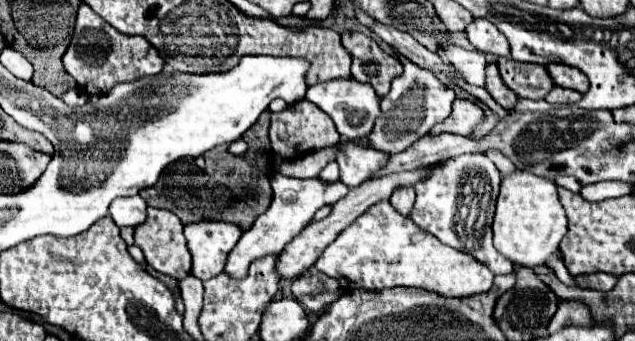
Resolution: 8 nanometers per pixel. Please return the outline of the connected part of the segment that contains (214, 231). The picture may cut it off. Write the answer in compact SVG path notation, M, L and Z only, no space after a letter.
M200 220L184 226L184 236L188 240L188 250L192 254L190 274L206 282L224 270L230 250L242 236L236 224Z

